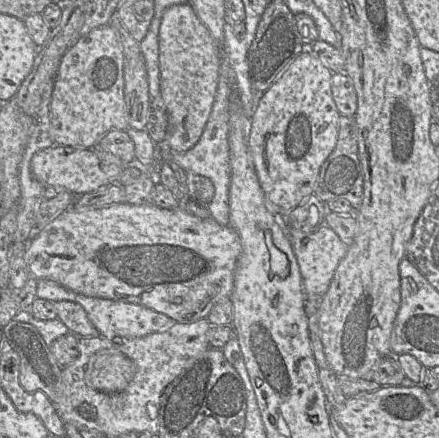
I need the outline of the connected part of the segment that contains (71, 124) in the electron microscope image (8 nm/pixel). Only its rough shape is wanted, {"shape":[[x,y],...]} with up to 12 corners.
{"shape":[[109,25],[79,37],[53,85],[55,145],[129,129]]}

